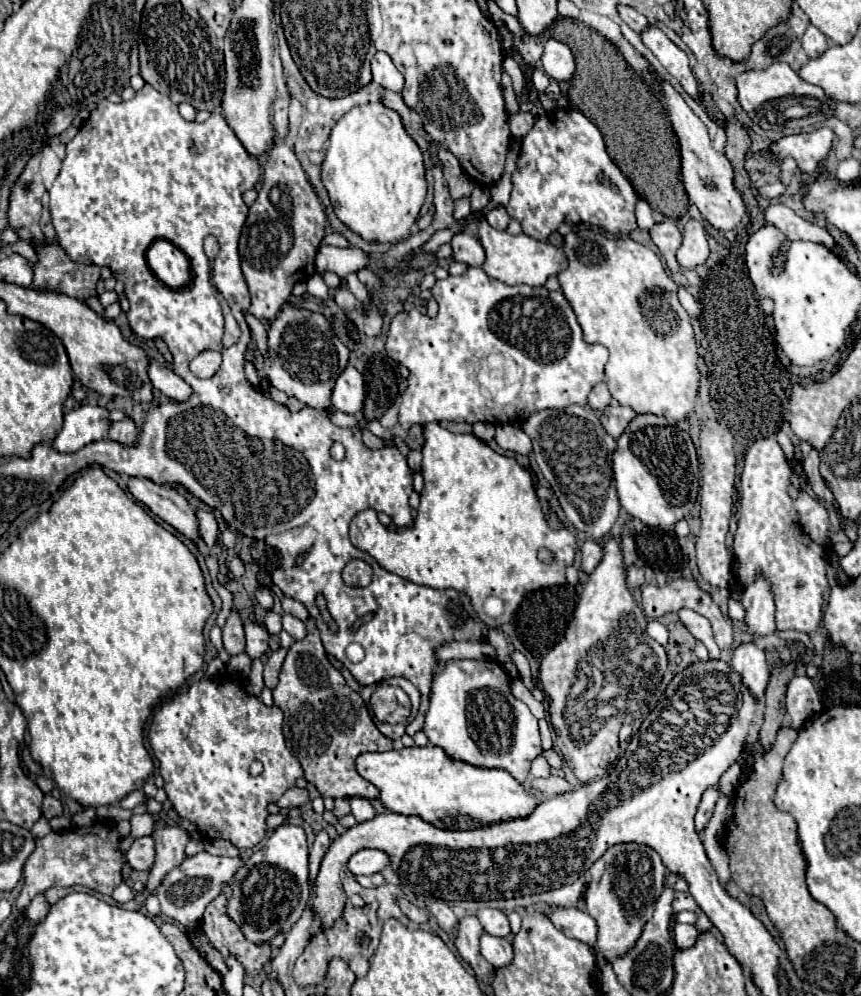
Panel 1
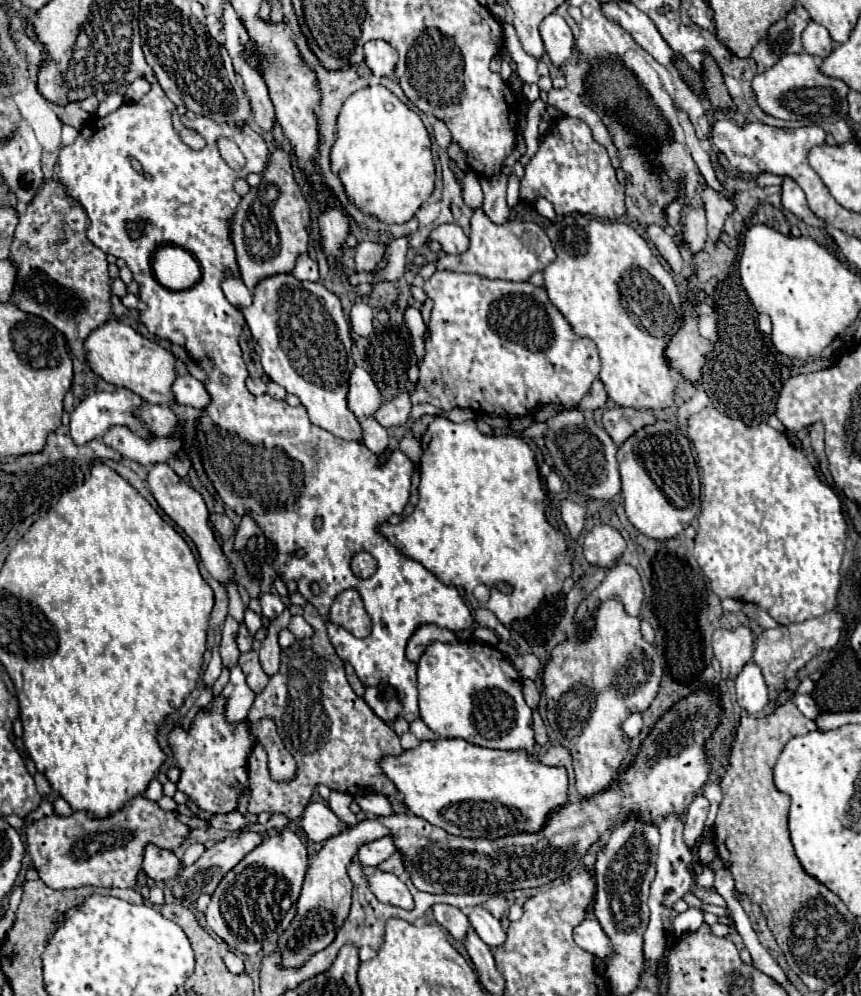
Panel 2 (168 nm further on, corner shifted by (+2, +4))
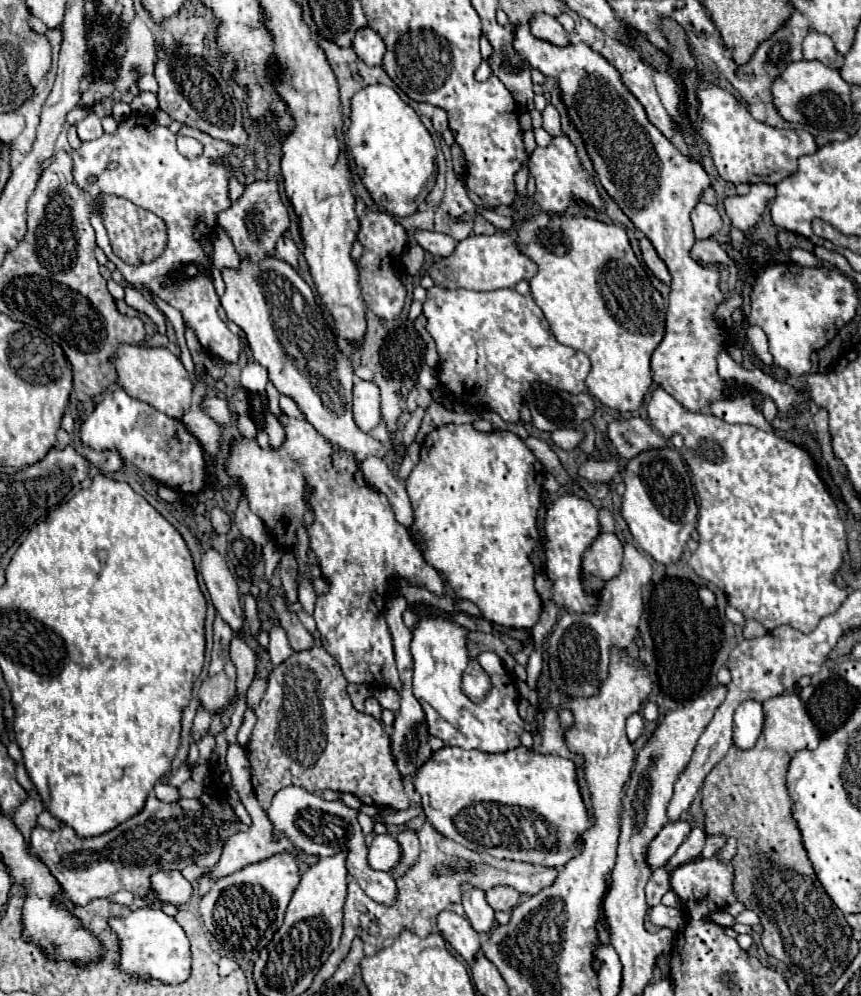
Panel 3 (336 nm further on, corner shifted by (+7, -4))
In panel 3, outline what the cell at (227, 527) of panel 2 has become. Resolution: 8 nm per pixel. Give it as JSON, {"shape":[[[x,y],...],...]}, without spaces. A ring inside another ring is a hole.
{"shape":[[[214,507],[214,509],[210,511],[210,521],[212,521],[212,527],[214,527],[216,533],[224,535],[224,533],[230,531],[230,517],[228,517],[228,513],[222,511],[220,507]]]}

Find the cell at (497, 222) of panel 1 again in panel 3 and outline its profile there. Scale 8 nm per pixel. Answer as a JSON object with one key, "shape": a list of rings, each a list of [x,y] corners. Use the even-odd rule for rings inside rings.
{"shape":[[[476,217],[476,221],[474,221],[474,233],[476,235],[494,235],[496,227],[492,223],[488,223],[484,217]]]}

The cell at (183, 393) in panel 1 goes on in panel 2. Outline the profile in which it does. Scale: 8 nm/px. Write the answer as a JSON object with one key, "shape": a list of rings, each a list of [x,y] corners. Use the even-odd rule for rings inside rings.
{"shape":[[[179,375],[173,385],[171,391],[175,395],[175,401],[179,405],[191,405],[195,409],[203,409],[209,403],[209,395],[203,387],[201,381],[197,381],[191,375]]]}

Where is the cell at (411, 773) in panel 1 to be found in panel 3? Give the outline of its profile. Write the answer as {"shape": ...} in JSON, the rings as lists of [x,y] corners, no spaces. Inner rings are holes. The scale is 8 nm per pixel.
{"shape":[[[442,747],[414,777],[428,821],[444,837],[498,859],[562,867],[580,855],[580,837],[592,827],[576,779],[576,763],[560,755],[516,747],[504,753]]]}

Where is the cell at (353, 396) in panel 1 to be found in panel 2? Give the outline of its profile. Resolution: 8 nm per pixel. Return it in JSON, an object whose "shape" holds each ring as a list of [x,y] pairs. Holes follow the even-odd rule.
{"shape":[[[355,367],[349,377],[347,407],[351,409],[351,413],[355,413],[357,419],[361,419],[361,417],[373,415],[379,409],[379,405],[381,405],[381,393],[375,381],[365,369]]]}

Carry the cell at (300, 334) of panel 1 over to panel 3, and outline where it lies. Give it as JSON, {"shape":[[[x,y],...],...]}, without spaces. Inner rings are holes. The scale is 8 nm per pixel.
{"shape":[[[244,257],[238,269],[224,267],[222,279],[226,283],[226,303],[222,305],[228,309],[228,319],[244,329],[254,359],[268,369],[276,389],[298,403],[308,423],[324,439],[334,447],[346,449],[358,463],[368,455],[384,457],[382,443],[360,431],[352,419],[354,373],[348,359],[336,347],[312,289],[296,269],[278,257],[264,257],[260,265]]]}

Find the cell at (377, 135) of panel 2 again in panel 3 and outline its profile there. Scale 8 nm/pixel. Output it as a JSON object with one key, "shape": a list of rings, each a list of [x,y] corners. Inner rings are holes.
{"shape":[[[368,85],[354,95],[346,145],[374,201],[384,201],[390,215],[412,215],[434,187],[438,175],[434,139],[418,113],[388,85]]]}

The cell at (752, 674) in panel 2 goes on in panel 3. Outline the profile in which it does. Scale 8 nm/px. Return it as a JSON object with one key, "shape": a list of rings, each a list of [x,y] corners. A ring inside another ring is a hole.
{"shape":[[[756,701],[742,703],[734,713],[734,745],[752,749],[762,733],[762,705]]]}

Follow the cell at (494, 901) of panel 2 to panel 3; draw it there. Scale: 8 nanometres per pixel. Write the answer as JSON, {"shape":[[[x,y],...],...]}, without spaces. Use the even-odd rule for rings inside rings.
{"shape":[[[498,885],[498,887],[488,889],[486,899],[488,899],[488,903],[490,903],[490,907],[494,911],[506,911],[506,913],[510,913],[514,909],[514,905],[520,901],[520,893],[516,889],[512,889],[512,887]]]}

